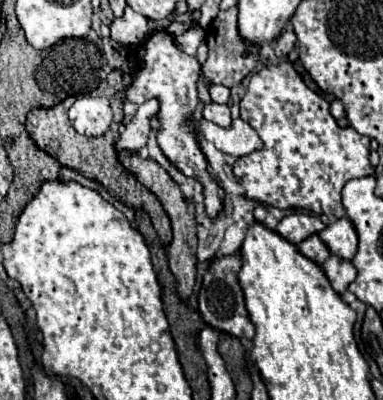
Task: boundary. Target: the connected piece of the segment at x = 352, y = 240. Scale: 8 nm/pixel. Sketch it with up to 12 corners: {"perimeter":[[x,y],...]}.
{"perimeter":[[346,217],[330,223],[318,237],[332,255],[352,261],[358,237]]}

